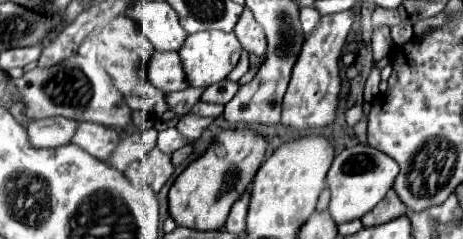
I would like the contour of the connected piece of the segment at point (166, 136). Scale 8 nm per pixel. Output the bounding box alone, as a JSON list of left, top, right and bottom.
[157,128,193,154]

